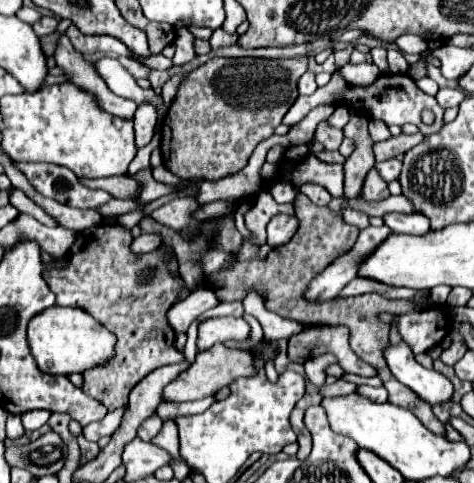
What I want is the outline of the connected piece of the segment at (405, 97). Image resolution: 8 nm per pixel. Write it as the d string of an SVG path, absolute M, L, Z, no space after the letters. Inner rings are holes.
M337 72L333 74L331 82L329 82L327 86L319 88L315 94L311 94L311 96L299 96L297 102L291 106L291 110L285 114L283 124L293 126L293 124L301 122L301 120L307 116L309 110L313 110L315 106L325 104L325 102L329 102L329 104L337 104L337 102L339 102L339 104L349 104L349 106L353 106L355 110L367 110L367 112L369 112L369 118L379 118L379 120L383 120L387 126L391 126L391 124L403 126L403 124L407 124L407 122L411 122L411 124L419 126L419 130L421 130L425 136L429 136L429 134L433 134L433 132L439 132L441 126L443 126L443 112L445 112L445 110L437 104L437 100L435 100L433 96L421 92L421 90L417 88L417 84L415 84L413 78L403 76L403 74L393 74L393 76L381 74L375 84L365 86L365 88L359 88L359 86L349 86ZM425 108L433 110L435 116L437 116L437 120L435 120L433 126L421 124L421 112L423 112Z

